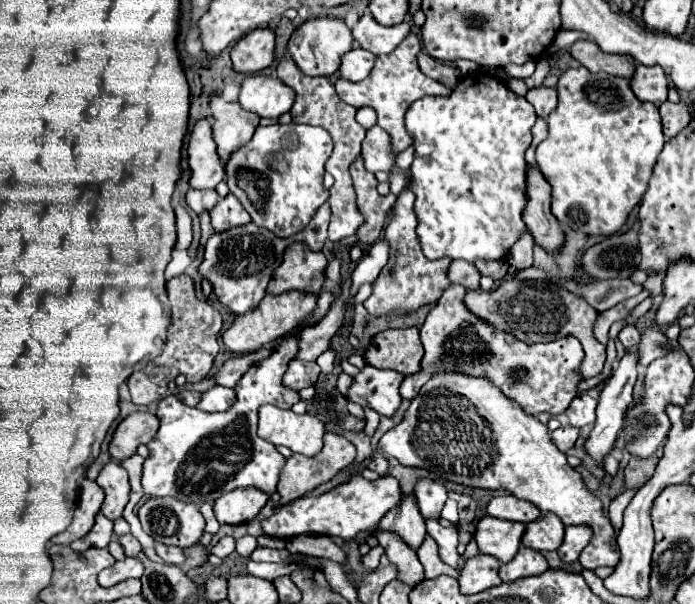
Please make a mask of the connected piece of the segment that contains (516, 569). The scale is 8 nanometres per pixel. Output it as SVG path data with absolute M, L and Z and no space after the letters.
M520 547L520 551L516 553L516 557L510 563L500 565L500 579L508 583L508 581L516 581L520 577L542 575L544 571L548 571L546 557L534 549Z

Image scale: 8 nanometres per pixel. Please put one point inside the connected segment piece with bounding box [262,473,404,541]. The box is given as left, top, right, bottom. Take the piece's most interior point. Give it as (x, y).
(356, 506)

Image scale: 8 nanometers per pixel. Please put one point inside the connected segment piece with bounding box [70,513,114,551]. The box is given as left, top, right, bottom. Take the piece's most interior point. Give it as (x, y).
(100, 535)

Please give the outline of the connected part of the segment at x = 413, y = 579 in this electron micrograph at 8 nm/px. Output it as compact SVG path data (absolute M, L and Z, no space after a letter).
M378 533L378 543L384 547L390 563L398 567L398 581L404 581L410 587L416 587L420 581L424 581L424 569L418 555L416 551L410 551L404 541L398 541L394 533Z

